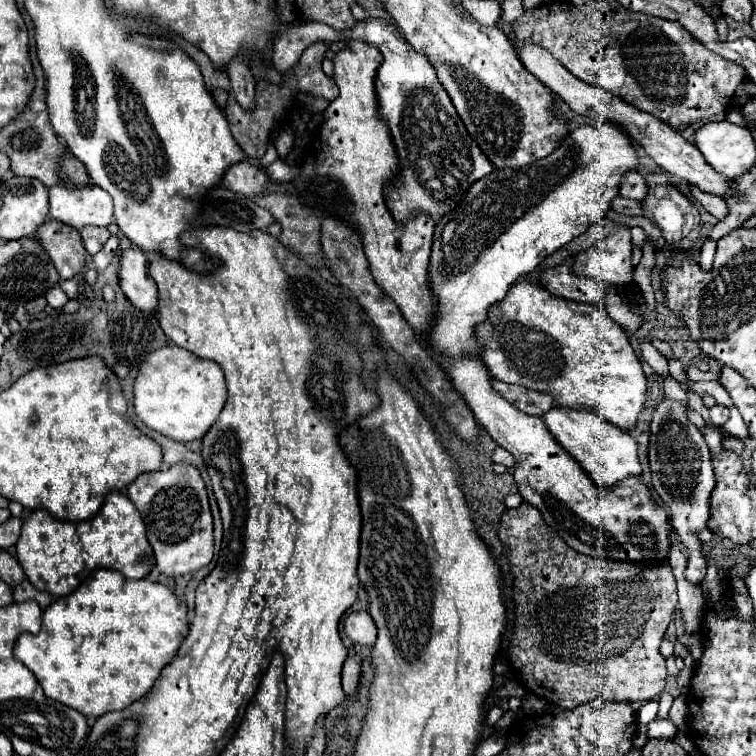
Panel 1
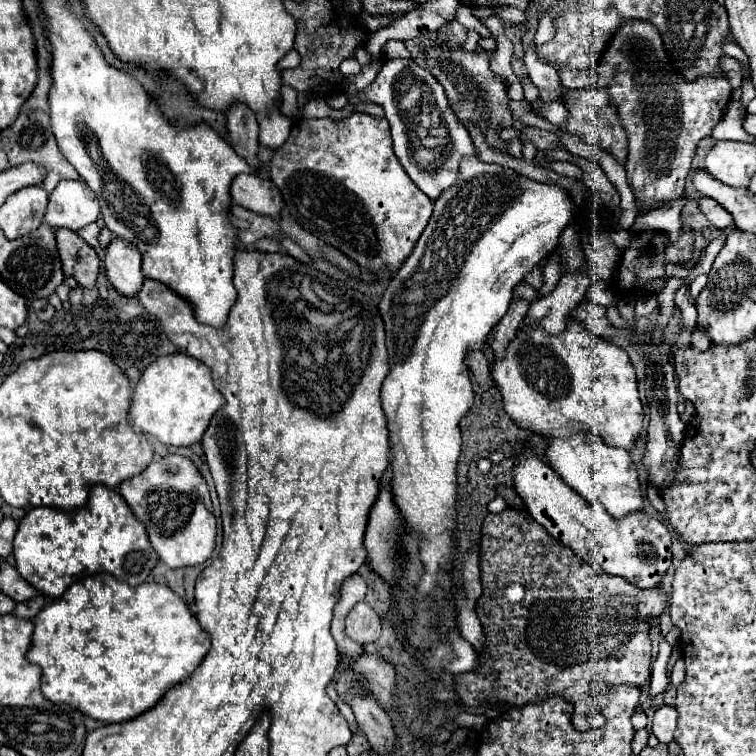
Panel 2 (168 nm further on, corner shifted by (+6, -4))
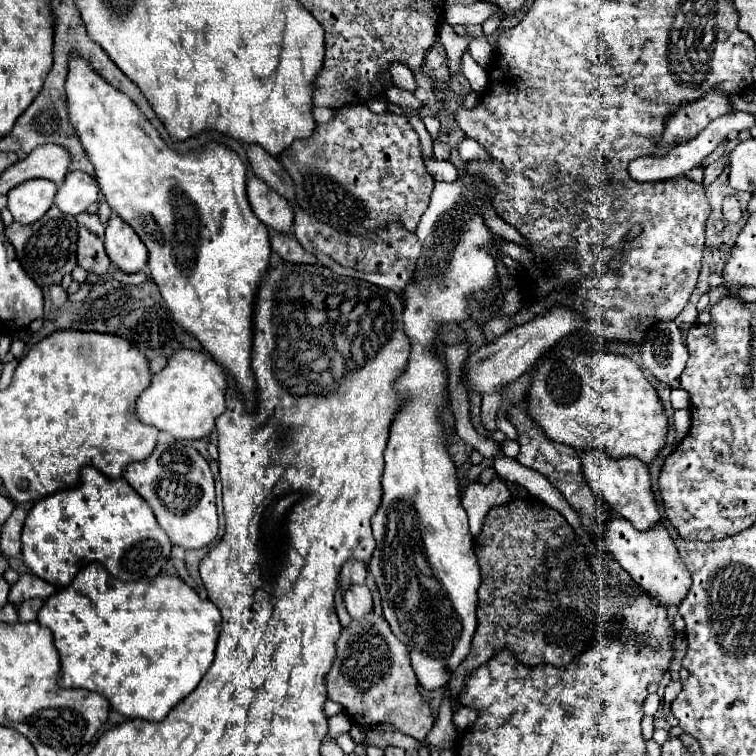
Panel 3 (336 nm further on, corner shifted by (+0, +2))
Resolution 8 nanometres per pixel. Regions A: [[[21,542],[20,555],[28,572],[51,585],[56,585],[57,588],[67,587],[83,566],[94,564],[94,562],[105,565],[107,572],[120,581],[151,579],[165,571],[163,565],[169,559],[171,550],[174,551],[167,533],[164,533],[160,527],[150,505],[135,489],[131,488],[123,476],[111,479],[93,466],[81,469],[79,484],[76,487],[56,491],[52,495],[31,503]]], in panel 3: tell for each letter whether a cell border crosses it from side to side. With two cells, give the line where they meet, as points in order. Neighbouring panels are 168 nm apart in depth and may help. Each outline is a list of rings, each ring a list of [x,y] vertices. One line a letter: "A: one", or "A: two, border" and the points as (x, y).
A: one

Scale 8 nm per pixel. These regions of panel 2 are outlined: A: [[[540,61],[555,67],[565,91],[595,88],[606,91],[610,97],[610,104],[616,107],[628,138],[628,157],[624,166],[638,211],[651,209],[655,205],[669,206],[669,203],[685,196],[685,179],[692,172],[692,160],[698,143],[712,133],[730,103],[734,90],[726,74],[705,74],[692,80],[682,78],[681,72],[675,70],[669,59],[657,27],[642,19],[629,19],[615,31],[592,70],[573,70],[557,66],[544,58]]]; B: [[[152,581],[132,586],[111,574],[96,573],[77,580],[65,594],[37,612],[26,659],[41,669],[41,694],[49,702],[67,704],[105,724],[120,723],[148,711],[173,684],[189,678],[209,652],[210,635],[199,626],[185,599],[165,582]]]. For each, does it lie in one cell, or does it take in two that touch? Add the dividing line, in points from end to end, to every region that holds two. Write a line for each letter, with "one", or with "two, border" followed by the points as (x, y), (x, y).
A: one
B: one

